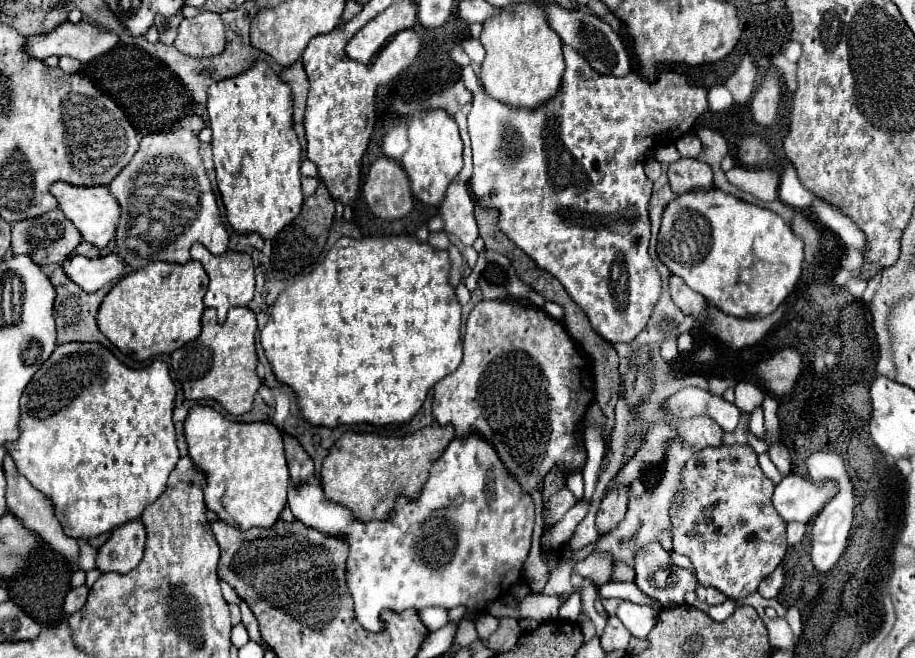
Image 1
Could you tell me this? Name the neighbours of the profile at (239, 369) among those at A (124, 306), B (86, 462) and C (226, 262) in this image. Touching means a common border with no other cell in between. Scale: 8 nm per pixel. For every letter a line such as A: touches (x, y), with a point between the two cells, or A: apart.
A: touches (193, 339)
B: touches (172, 375)
C: touches (227, 312)

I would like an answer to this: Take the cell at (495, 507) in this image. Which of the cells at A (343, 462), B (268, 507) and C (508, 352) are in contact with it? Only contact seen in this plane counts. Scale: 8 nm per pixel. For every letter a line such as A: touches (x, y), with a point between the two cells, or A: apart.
A: touches (395, 499)
B: touches (287, 495)
C: touches (498, 457)

